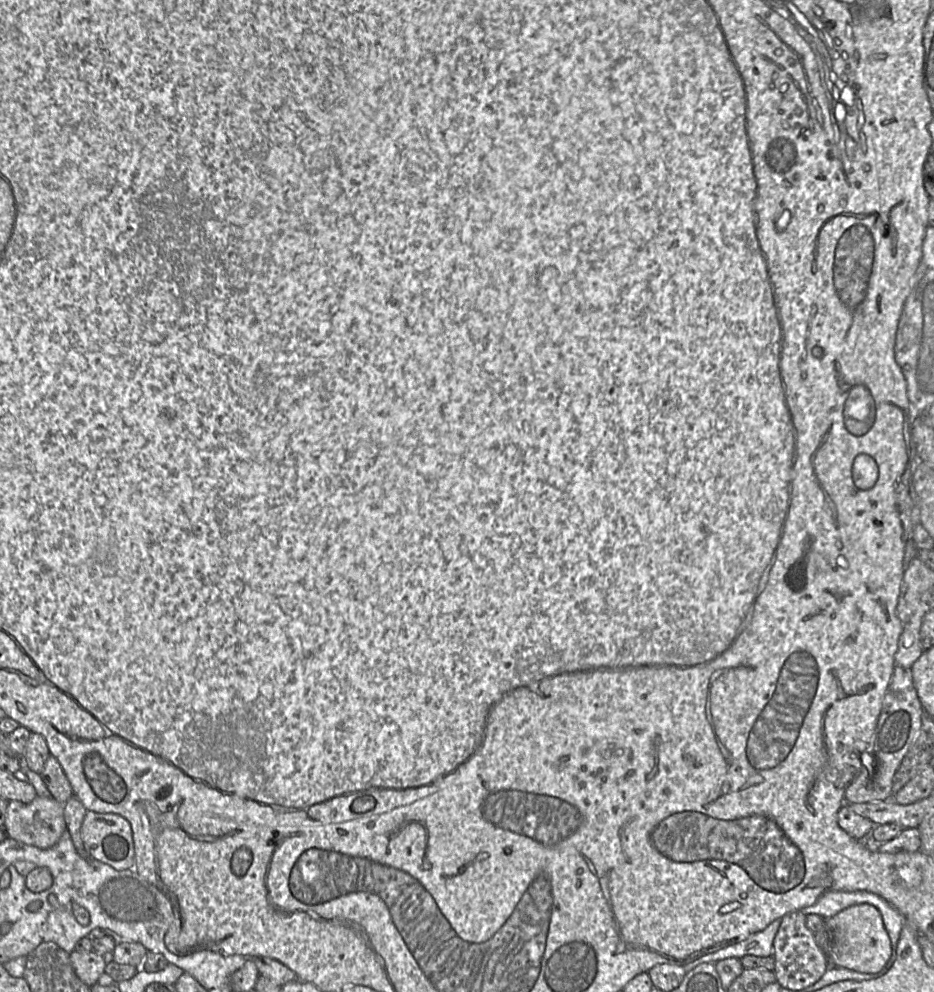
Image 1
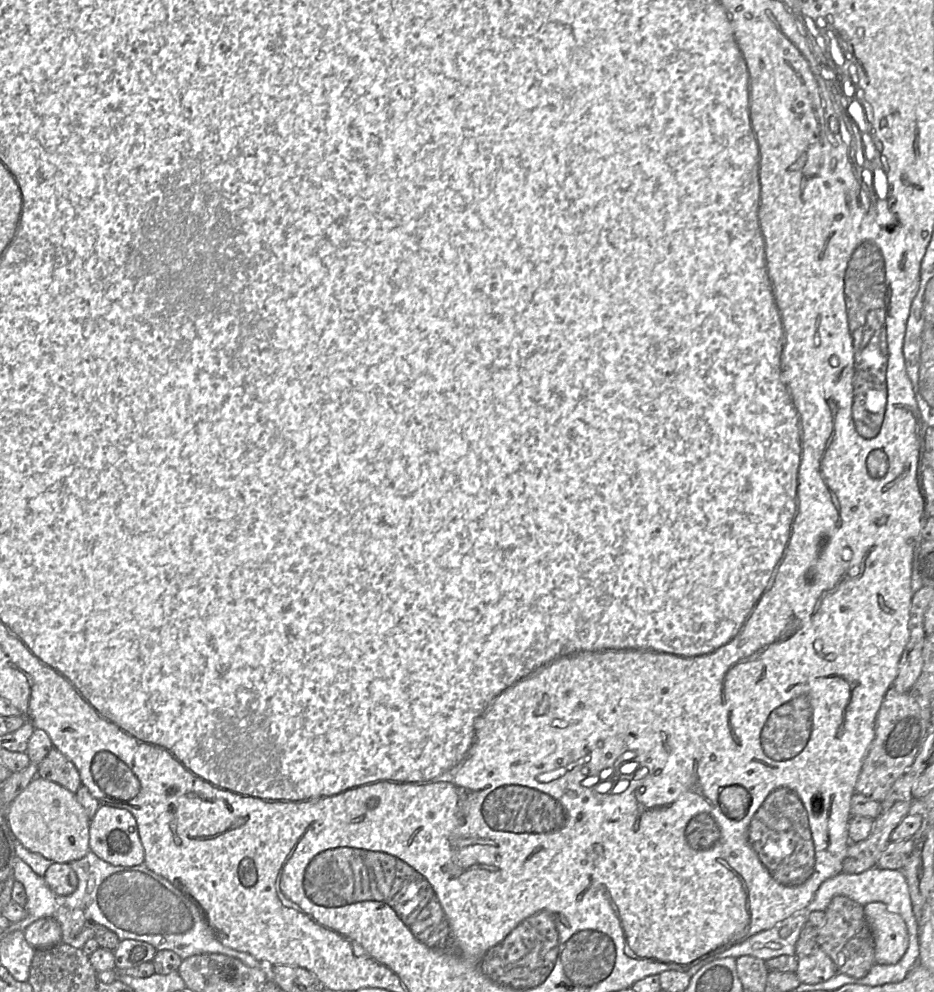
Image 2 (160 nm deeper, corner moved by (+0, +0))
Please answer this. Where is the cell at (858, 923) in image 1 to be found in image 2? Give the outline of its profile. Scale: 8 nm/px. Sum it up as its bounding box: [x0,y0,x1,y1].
[863,902,909,964]

